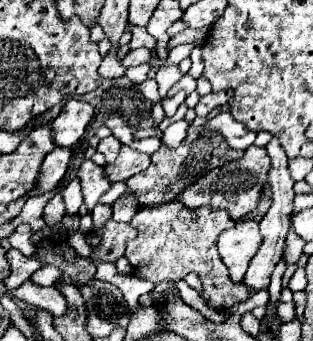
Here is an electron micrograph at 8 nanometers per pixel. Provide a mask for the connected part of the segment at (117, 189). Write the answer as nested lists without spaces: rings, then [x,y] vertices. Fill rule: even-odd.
[[[116,182],[116,184],[112,184],[112,188],[100,198],[100,202],[104,202],[104,204],[112,204],[118,196],[122,196],[126,192],[126,182]]]

